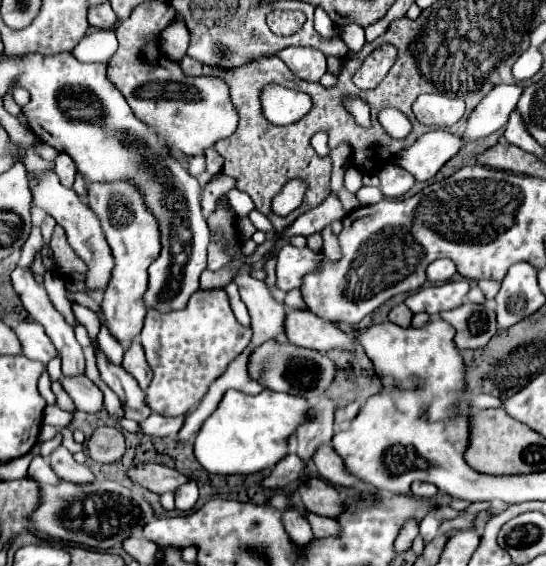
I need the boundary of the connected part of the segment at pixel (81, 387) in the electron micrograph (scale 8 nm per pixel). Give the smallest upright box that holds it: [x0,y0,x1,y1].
[62,377,104,413]

